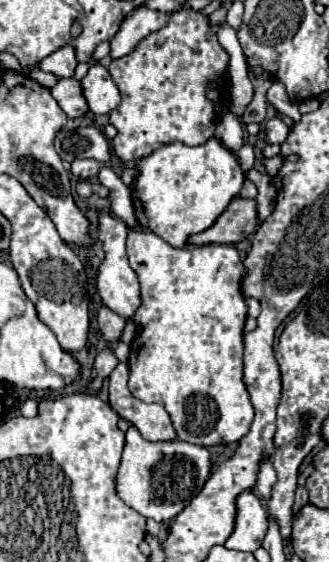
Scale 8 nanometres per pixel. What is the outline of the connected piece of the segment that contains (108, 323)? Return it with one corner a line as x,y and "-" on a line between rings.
101,306
99,314
97,314
97,322
99,322
99,332
103,334
103,338
107,342
115,342
121,338
123,328
125,328
125,318
121,318
117,312

